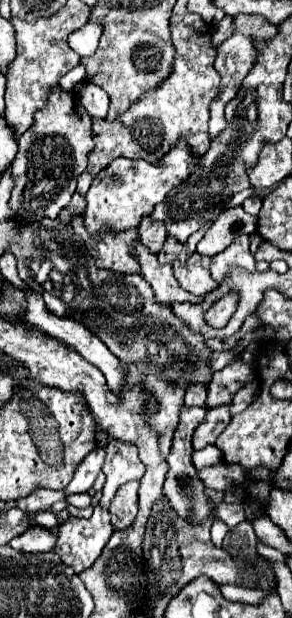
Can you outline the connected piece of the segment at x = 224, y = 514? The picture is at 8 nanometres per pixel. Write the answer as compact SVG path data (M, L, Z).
M182 407L182 415L180 415L180 425L178 425L178 431L174 433L174 441L172 441L172 451L168 455L168 475L166 475L166 481L164 481L164 497L168 499L170 507L174 507L174 511L186 519L188 523L194 523L194 525L200 525L204 523L208 517L212 519L220 519L224 521L226 525L238 525L240 521L244 521L244 507L242 505L230 505L230 503L218 503L218 505L212 505L210 499L206 497L204 493L204 483L198 479L198 471L194 469L192 465L192 433L194 433L194 427L198 427L198 423L202 423L202 419L206 417L206 409L204 407Z

